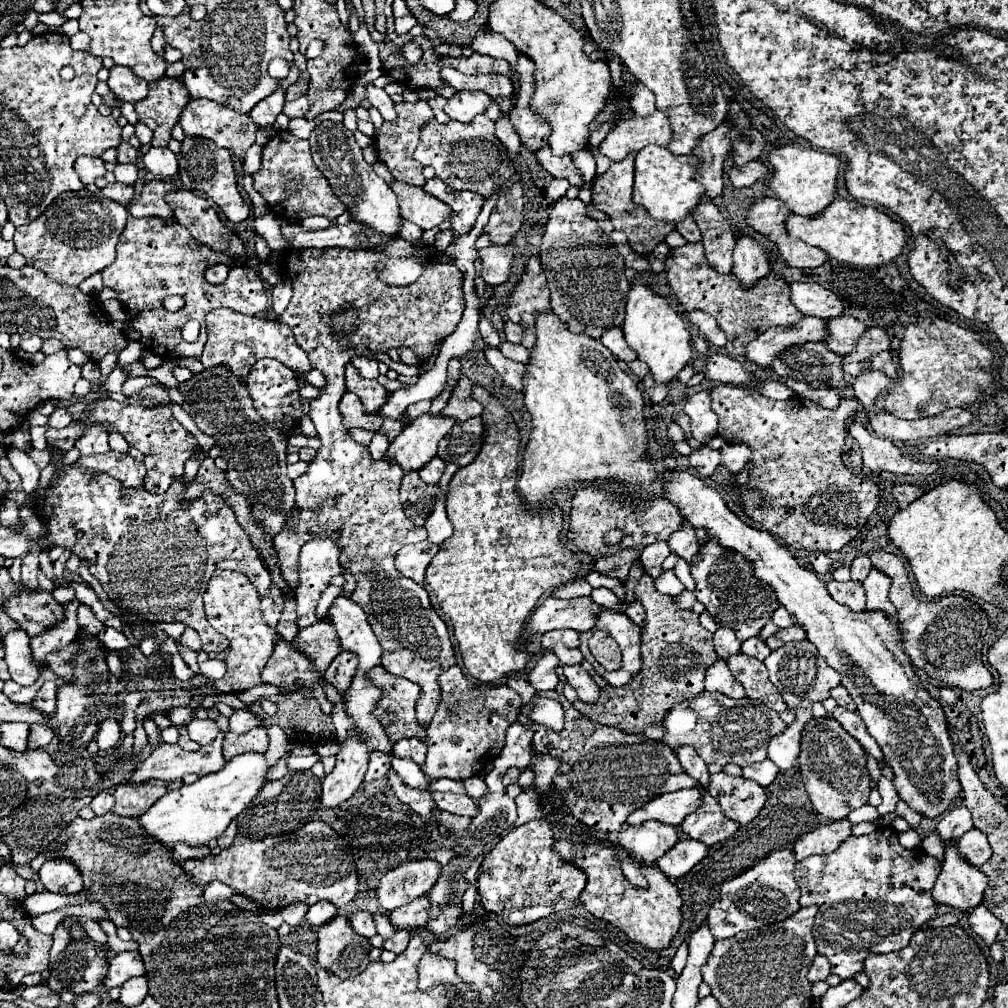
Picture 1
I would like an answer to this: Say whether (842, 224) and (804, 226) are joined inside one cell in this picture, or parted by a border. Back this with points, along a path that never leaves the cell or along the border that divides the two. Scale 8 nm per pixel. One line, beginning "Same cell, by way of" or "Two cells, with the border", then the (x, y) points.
Same cell, by way of (823, 224)

